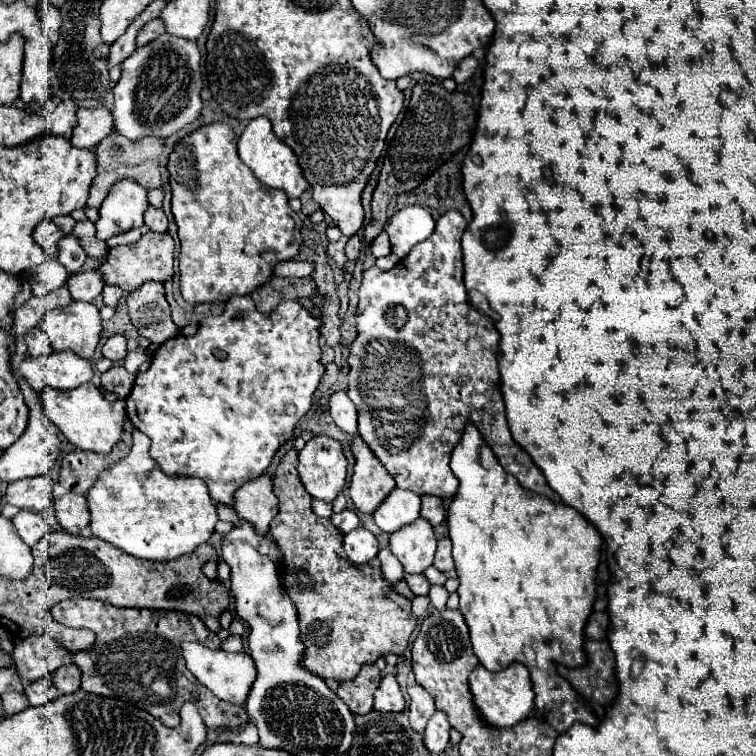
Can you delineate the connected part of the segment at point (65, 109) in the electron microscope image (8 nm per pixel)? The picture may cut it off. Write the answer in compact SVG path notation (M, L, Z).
M72 99L62 101L52 111L52 115L48 115L48 123L50 123L48 133L60 135L60 137L66 137L68 139L72 135L74 125L76 125L76 103Z

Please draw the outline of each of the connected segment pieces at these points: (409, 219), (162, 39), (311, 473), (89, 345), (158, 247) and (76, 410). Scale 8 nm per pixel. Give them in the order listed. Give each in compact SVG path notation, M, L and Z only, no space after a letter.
M418 205L400 209L386 225L386 233L390 235L392 243L392 253L398 259L406 257L416 243L428 239L432 231L434 231L432 215Z
M164 33L144 47L136 47L134 53L122 61L120 81L114 85L114 105L110 107L114 131L140 141L144 137L166 139L194 119L200 117L202 99L202 55L198 43L192 39Z
M318 435L298 453L298 473L304 489L322 501L332 501L346 483L348 461L338 441Z
M72 301L68 307L56 307L44 313L40 321L54 351L72 349L84 359L94 355L100 341L102 317L96 305Z
M148 231L134 245L112 247L110 253L108 253L106 263L100 267L100 273L102 273L106 283L120 285L124 291L134 291L134 289L138 289L148 279L154 279L154 281L170 279L174 275L172 261L174 261L174 239L168 233Z
M84 383L76 389L54 389L46 387L40 395L42 405L50 421L64 433L64 437L78 449L96 451L96 453L108 453L118 441L122 433L122 423L126 419L126 405L124 401L106 401L102 391L92 385Z

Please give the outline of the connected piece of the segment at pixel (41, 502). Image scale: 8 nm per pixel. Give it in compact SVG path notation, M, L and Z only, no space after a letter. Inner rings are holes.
M48 475L14 481L6 489L6 501L20 509L40 513L52 505L52 479Z

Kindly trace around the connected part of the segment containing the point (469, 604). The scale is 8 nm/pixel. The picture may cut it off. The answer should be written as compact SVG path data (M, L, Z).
M472 421L466 425L460 443L452 451L450 467L460 485L452 497L446 525L454 545L452 555L460 579L460 611L466 619L466 625L470 627L470 641L476 657L488 671L500 671L512 661L524 663L532 675L536 709L558 733L564 733L576 721L598 725L594 709L584 705L580 697L576 699L570 683L562 679L554 667L554 663L566 667L584 665L582 629L596 599L594 577L602 543L598 529L594 529L594 525L586 521L586 517L582 517L576 509L564 503L556 503L546 495L522 489L516 477L510 477L510 473L502 469Z

